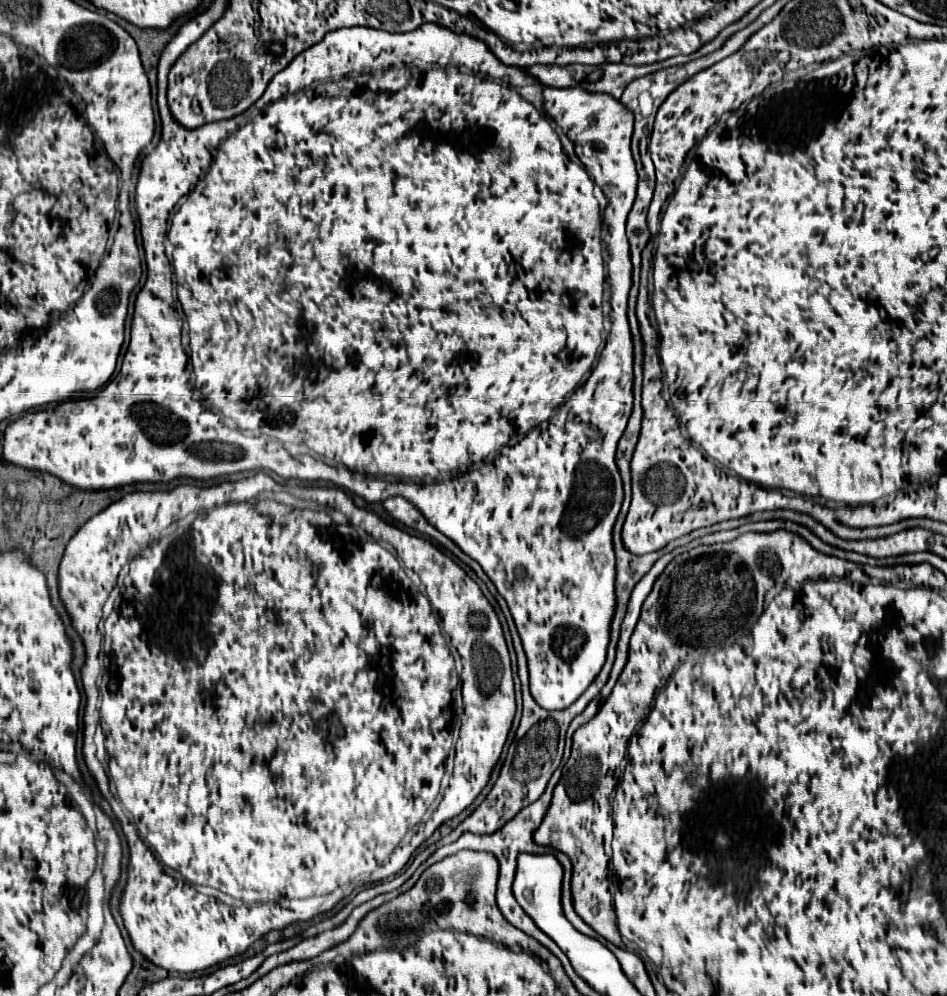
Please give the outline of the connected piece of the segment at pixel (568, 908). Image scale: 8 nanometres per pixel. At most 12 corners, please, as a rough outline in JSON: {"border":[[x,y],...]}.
{"border":[[564,887],[564,913],[580,933],[606,941],[576,915],[570,887]]}

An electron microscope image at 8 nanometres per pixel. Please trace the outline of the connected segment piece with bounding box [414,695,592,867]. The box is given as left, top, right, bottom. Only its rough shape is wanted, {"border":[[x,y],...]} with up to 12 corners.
{"border":[[582,695],[548,719],[520,719],[500,777],[478,809],[418,855],[462,833],[490,835],[540,799],[562,761]]}

